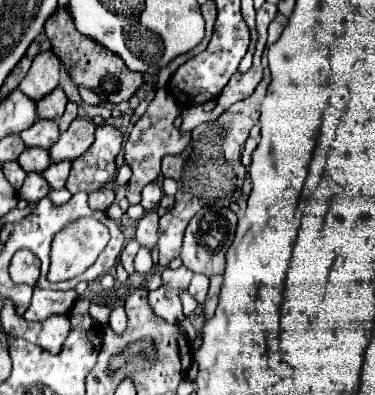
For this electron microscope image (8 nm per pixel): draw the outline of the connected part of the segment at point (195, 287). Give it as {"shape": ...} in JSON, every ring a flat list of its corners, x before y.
{"shape":[[193,275,191,283,189,283,189,293,191,293,199,303,205,303,207,289,209,289,209,277,205,277,205,275]]}

